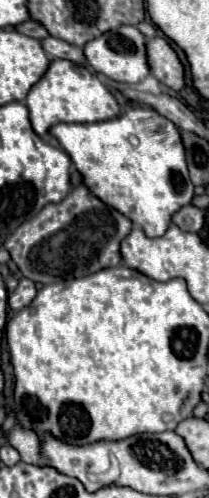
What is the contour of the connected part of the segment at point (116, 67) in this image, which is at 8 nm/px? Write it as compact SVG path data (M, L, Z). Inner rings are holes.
M121 26L117 30L101 34L99 38L85 44L83 52L85 52L89 66L95 72L101 72L107 78L121 82L121 84L139 84L151 74L151 68L147 62L147 38L135 26Z

